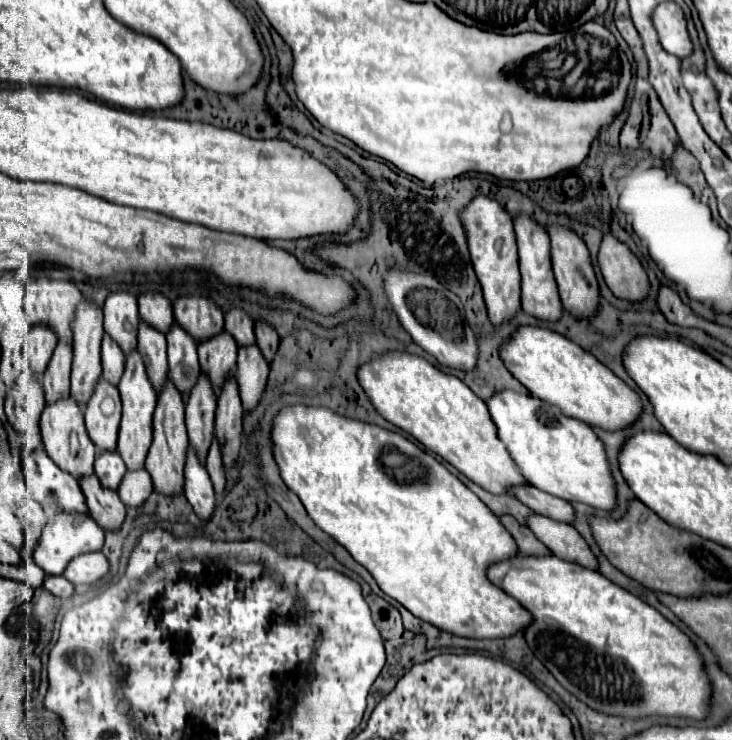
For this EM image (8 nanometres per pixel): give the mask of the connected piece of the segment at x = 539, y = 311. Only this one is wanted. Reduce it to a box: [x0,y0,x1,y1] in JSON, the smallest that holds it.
[514,216,562,320]

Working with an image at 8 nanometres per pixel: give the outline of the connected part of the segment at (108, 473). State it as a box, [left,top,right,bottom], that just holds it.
[94,452,126,490]

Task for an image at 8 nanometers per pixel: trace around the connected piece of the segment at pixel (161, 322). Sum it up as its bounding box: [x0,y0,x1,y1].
[138,292,174,334]

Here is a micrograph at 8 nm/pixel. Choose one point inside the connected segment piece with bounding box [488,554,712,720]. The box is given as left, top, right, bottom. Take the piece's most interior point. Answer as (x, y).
(623, 658)

